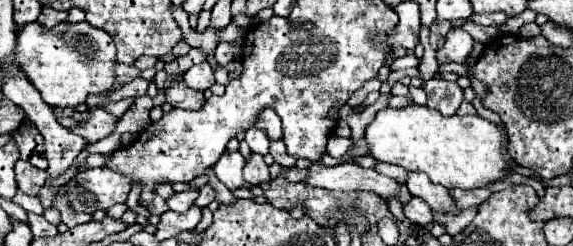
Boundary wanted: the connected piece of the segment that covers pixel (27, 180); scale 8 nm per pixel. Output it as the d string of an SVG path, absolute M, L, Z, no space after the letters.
M18 160L16 164L16 184L18 190L28 196L38 196L40 188L46 184L46 170L34 168L30 162Z

